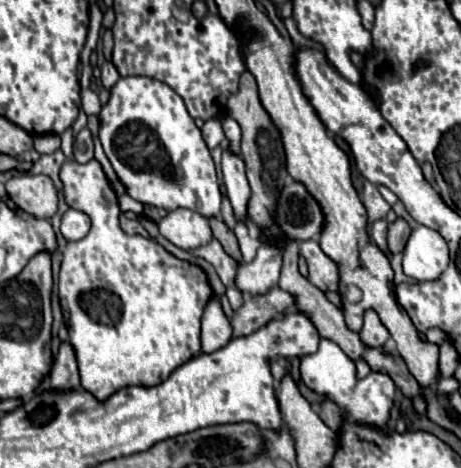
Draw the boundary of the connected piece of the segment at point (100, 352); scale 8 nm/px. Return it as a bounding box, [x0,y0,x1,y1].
[59,160,213,400]

